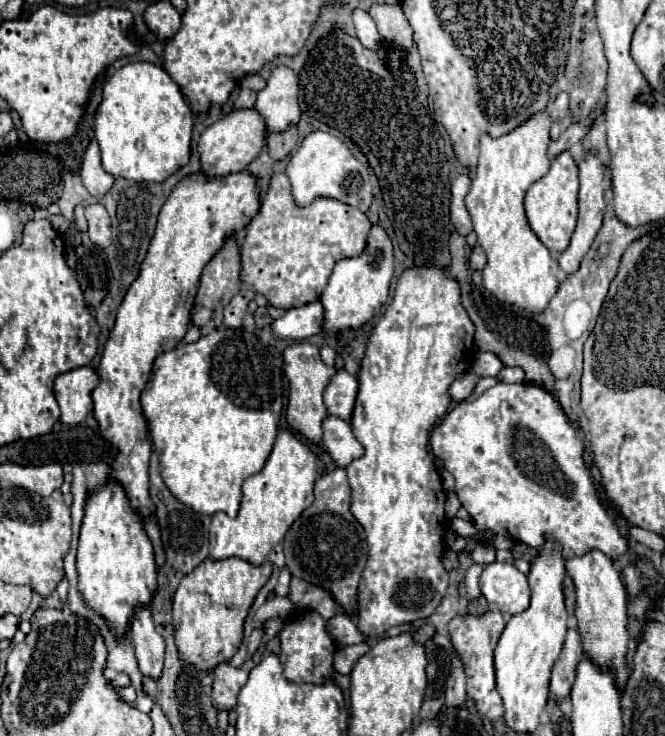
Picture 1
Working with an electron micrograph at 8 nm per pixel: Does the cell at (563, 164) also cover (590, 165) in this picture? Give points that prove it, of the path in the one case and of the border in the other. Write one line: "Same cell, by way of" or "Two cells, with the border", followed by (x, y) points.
Two cells, with the border (571, 238), (573, 232), (575, 231), (575, 226), (578, 218), (578, 193), (580, 188), (580, 182), (578, 177), (578, 165)

